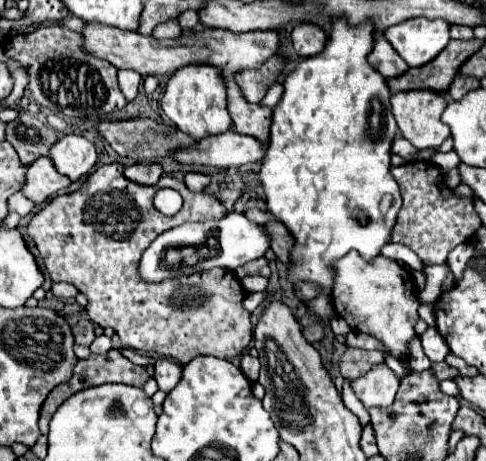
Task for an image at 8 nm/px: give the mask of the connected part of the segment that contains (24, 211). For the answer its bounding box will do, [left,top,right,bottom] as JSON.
[8,193,34,217]

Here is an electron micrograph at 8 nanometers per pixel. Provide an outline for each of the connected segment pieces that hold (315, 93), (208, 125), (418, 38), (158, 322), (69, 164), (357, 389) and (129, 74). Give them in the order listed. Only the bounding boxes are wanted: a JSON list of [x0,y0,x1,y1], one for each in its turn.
[[260,21,400,319],[160,65,232,141],[384,17,448,67],[26,163,252,365],[50,135,98,181],[352,365,400,409],[118,71,140,99]]

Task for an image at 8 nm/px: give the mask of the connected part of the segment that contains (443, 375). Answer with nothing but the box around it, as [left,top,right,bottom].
[432,363,460,381]

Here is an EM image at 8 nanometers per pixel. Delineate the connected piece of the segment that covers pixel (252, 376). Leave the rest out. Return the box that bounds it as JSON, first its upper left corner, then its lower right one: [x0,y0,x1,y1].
[242,353,260,381]

